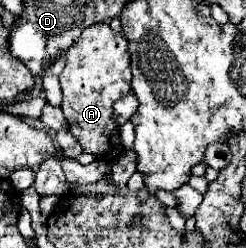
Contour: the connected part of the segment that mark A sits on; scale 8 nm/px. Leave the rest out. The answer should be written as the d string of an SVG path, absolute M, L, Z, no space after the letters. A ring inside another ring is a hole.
M97 23L87 27L65 55L67 63L59 75L59 81L63 91L61 109L69 123L69 131L83 147L83 153L91 153L113 163L125 151L119 135L119 125L113 121L113 103L131 91L127 39L113 31L107 23Z

